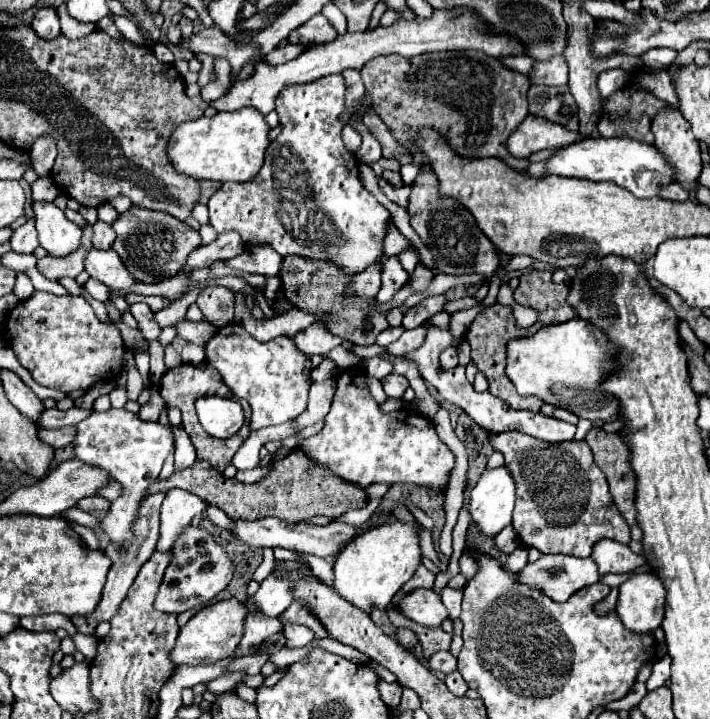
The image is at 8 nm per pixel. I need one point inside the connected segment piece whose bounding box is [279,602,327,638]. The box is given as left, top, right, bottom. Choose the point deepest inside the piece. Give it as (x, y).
(297, 613)

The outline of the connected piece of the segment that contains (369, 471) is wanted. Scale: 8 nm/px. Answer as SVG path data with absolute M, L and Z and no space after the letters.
M349 368L343 370L337 376L337 390L335 390L335 400L331 406L331 412L325 416L325 426L319 434L303 440L299 446L301 452L305 452L311 460L317 464L323 464L331 472L337 472L339 478L357 484L361 488L375 484L375 482L385 482L385 484L417 484L425 488L447 488L451 470L455 468L455 454L449 450L447 444L443 444L435 432L435 426L431 424L429 418L419 414L415 408L409 412L405 408L397 412L385 414L381 406L375 402L367 388L367 374L363 368Z

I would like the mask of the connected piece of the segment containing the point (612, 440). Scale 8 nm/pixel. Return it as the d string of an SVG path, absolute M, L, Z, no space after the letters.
M595 422L593 428L587 432L585 442L593 452L593 460L599 470L607 476L609 492L619 506L621 516L627 524L635 524L635 476L629 468L629 448L619 438L619 434L609 434L601 430L601 424Z

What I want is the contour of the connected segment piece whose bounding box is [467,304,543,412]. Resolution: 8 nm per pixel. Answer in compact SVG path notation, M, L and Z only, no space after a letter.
M493 304L489 306L487 310L479 312L477 318L473 320L469 332L467 332L467 338L469 338L469 344L471 344L471 360L477 364L477 368L487 376L489 380L489 392L493 396L499 396L501 400L505 400L507 404L511 404L511 408L527 408L527 410L533 410L533 412L539 412L539 408L543 406L541 400L537 398L523 398L515 392L515 386L511 384L511 380L507 378L505 374L505 344L511 340L511 338L519 338L519 336L529 336L533 334L531 328L519 328L515 324L515 318L513 318L513 310L509 306L501 306L501 304Z

